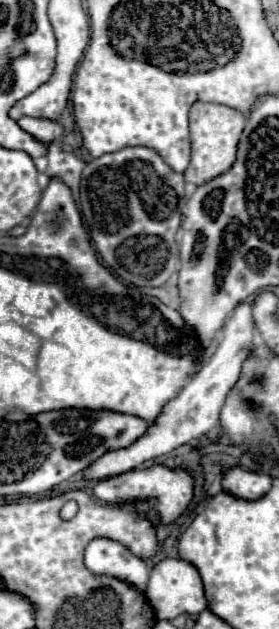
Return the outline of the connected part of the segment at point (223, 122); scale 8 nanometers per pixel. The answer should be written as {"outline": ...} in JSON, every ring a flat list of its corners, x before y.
{"outline":[[194,103,190,107,190,141,192,141,192,161,188,169,184,171,186,181,194,185,204,185,206,181,226,173,230,165,234,165,238,141,242,135,242,129,246,125,246,115,226,107,226,105,216,105,216,103]]}

